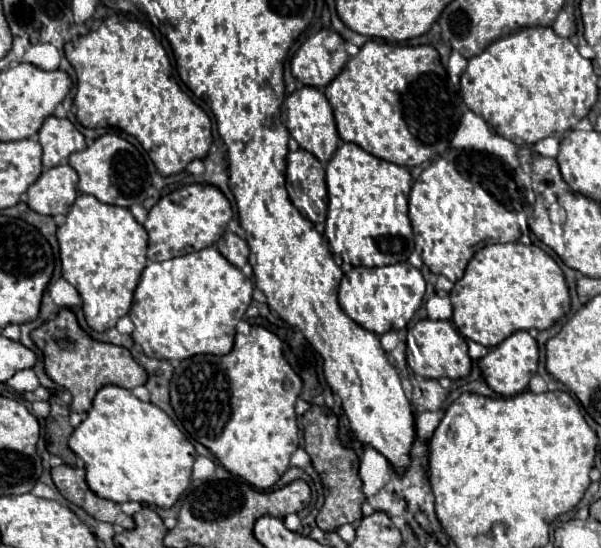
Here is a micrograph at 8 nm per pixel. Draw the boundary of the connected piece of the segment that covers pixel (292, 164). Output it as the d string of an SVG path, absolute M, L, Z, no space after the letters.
M305 149L287 155L287 193L291 203L311 223L325 223L327 185L323 165Z

